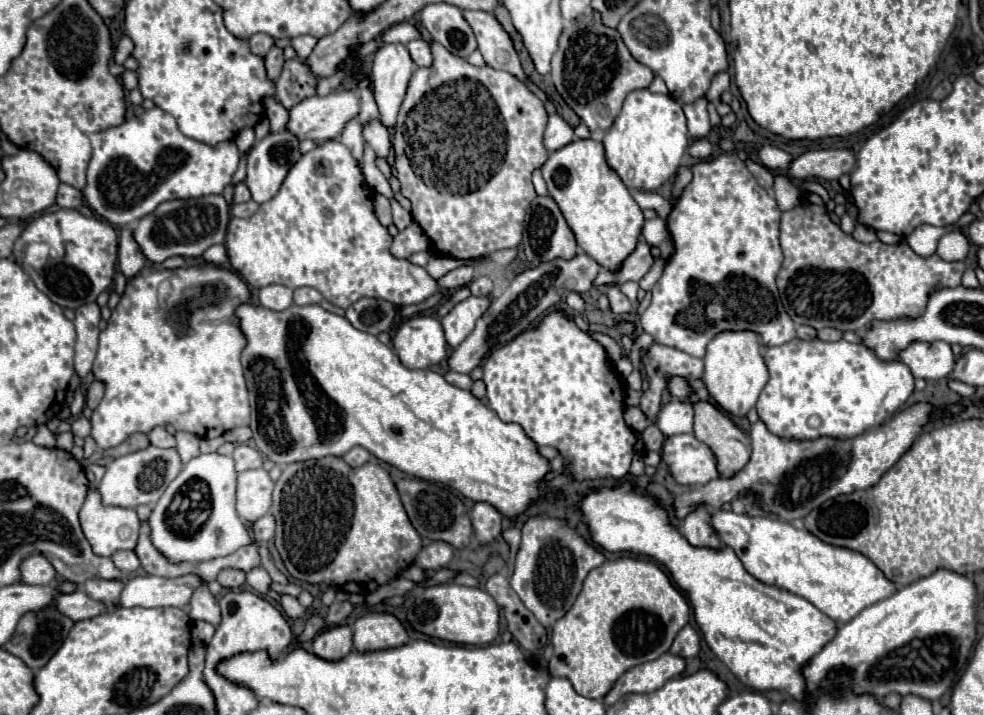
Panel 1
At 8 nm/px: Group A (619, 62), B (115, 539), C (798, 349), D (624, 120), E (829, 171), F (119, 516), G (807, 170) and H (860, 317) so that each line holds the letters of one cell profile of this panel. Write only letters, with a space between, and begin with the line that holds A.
A
B F
C
D
E G
H

